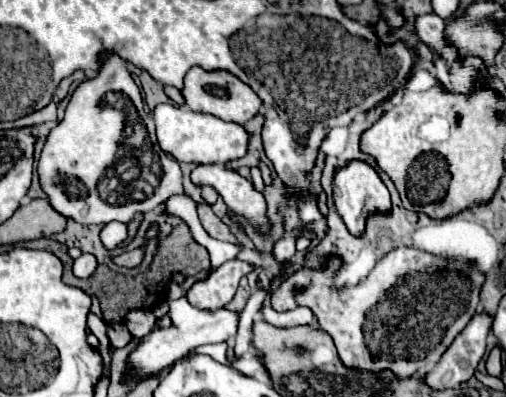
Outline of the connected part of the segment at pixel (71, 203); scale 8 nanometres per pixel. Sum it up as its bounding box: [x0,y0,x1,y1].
[38,54,184,224]

